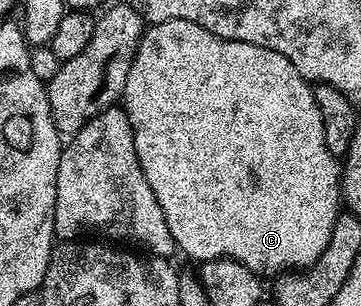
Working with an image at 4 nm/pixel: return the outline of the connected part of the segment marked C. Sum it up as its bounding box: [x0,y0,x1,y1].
[123,22,343,276]

